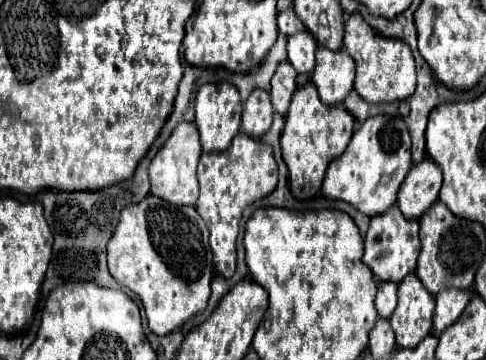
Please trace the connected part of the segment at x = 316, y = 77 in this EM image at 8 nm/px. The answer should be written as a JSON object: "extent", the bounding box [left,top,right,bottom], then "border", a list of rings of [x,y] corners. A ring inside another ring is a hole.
{"extent":[311,49,355,105],"border":[[[319,49],[315,55],[315,71],[311,81],[315,83],[319,97],[325,105],[343,103],[347,93],[353,89],[355,63],[345,51]]]}

